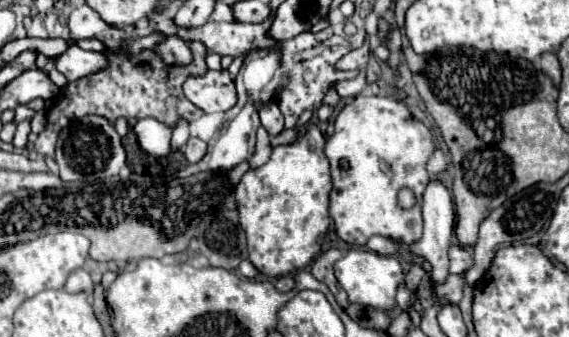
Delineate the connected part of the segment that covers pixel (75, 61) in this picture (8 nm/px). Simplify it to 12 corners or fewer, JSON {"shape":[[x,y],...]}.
{"shape":[[71,45],[55,59],[67,81],[107,67],[99,51]]}

